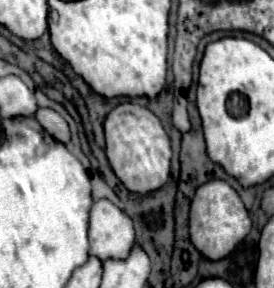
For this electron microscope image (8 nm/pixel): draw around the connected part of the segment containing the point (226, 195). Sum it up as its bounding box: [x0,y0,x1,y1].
[190,180,252,260]

